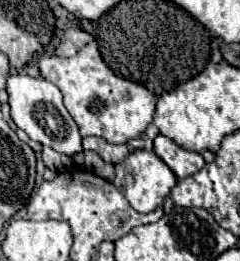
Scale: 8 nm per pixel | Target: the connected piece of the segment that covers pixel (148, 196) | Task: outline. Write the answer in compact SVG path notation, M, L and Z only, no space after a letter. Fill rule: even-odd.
M133 150L123 162L115 164L113 184L119 188L119 192L125 194L125 198L137 212L153 212L159 204L163 204L163 198L169 194L175 182L177 182L177 176L169 170L169 166L155 152Z

